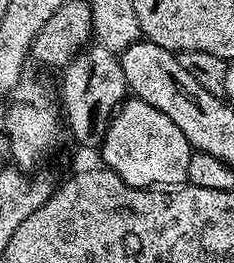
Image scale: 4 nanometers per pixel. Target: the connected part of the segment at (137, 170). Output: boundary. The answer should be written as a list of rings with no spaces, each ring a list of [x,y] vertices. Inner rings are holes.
[[[131,96],[111,117],[103,137],[101,153],[102,165],[106,169],[115,170],[125,184],[145,190],[184,185],[193,151],[181,128],[177,128],[177,124],[173,124],[165,112],[153,108],[153,104],[145,104],[145,100]]]

